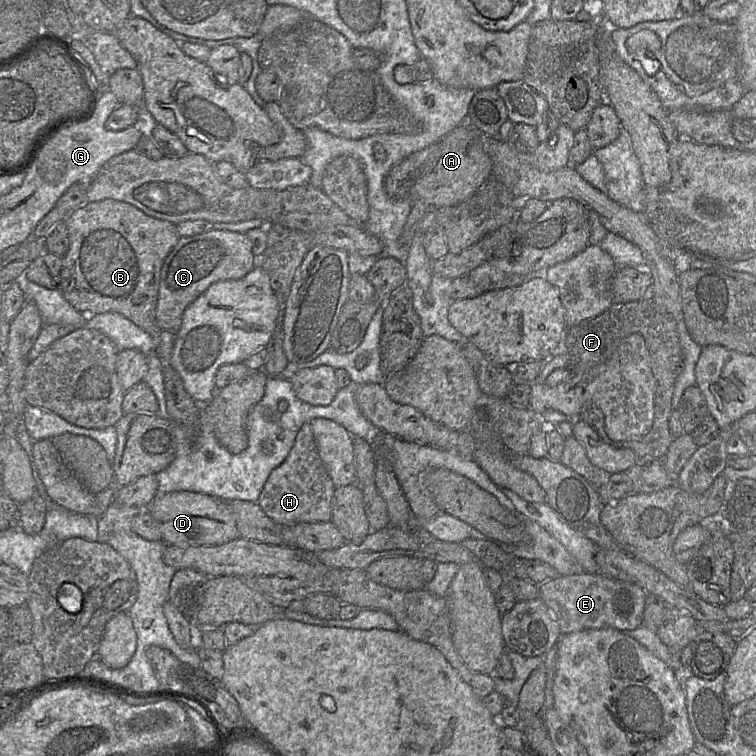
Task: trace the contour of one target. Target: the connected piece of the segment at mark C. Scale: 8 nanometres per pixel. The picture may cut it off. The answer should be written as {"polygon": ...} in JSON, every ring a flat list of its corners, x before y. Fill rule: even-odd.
{"polygon":[[211,229,192,236,181,236,161,268,155,309,158,326,175,334,181,326,186,307,210,285,222,280,241,279,256,265,257,258,245,233]]}

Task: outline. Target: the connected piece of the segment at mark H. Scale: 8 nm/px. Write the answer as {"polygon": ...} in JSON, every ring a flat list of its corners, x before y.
{"polygon":[[309,423,299,429,284,461,269,474,258,497,263,512,279,525,301,522,325,522,331,519,331,498,335,490,321,458]]}

